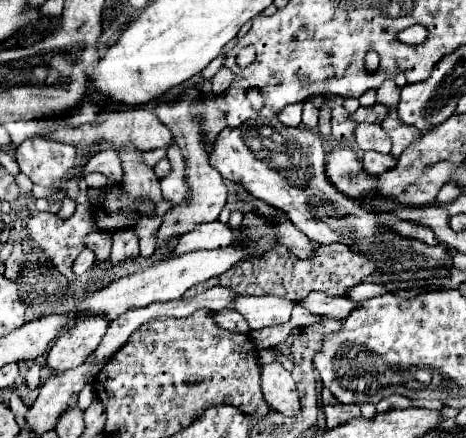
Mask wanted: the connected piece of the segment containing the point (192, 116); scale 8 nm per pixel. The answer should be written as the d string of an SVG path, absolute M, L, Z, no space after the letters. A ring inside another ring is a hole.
M185 88L185 94L181 94L177 100L171 102L157 102L153 108L153 114L169 128L173 130L173 136L177 140L177 146L181 148L185 162L187 162L187 178L189 186L193 190L193 200L189 204L175 206L163 216L163 224L157 232L157 246L163 246L171 236L181 236L185 232L191 232L195 224L201 222L213 222L217 220L219 212L223 210L227 202L227 186L219 174L217 168L211 166L209 154L207 154L207 142L205 142L205 130L203 130L203 116L199 114L199 108L203 106L203 98L195 98L197 90L195 88Z

